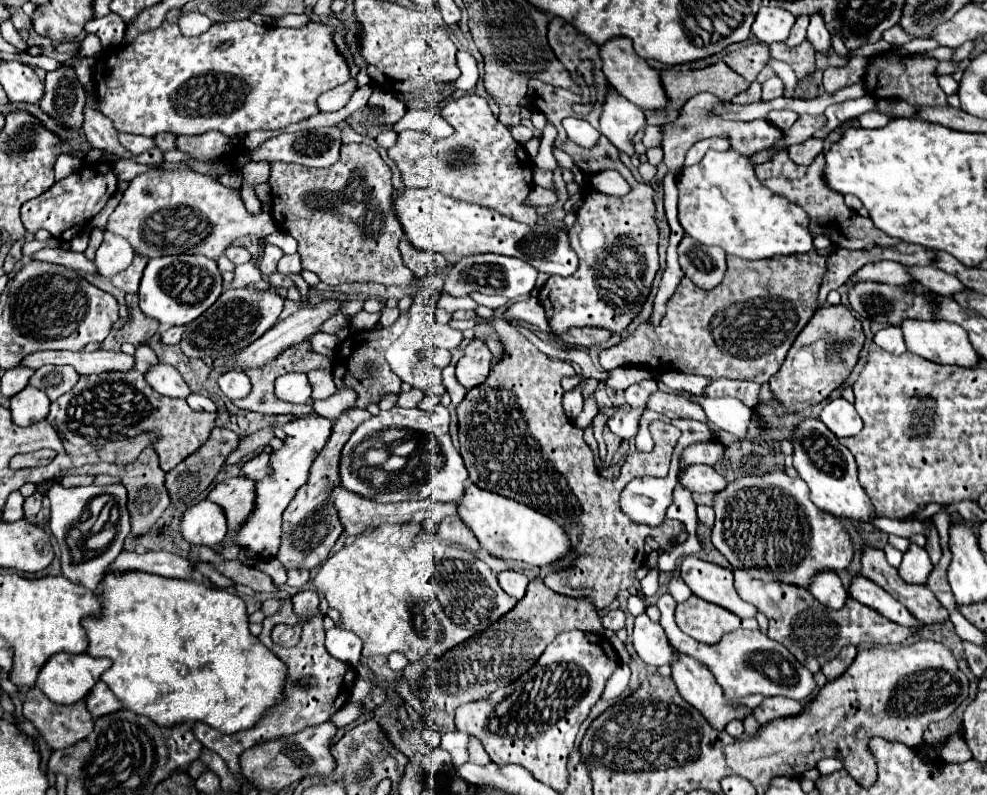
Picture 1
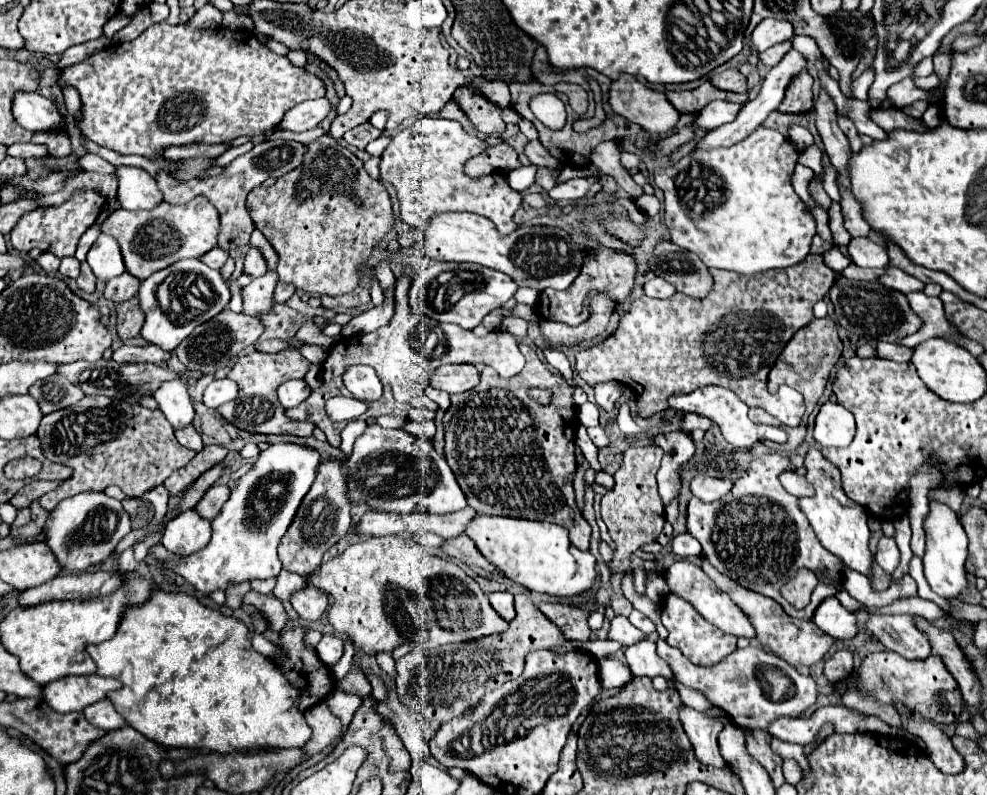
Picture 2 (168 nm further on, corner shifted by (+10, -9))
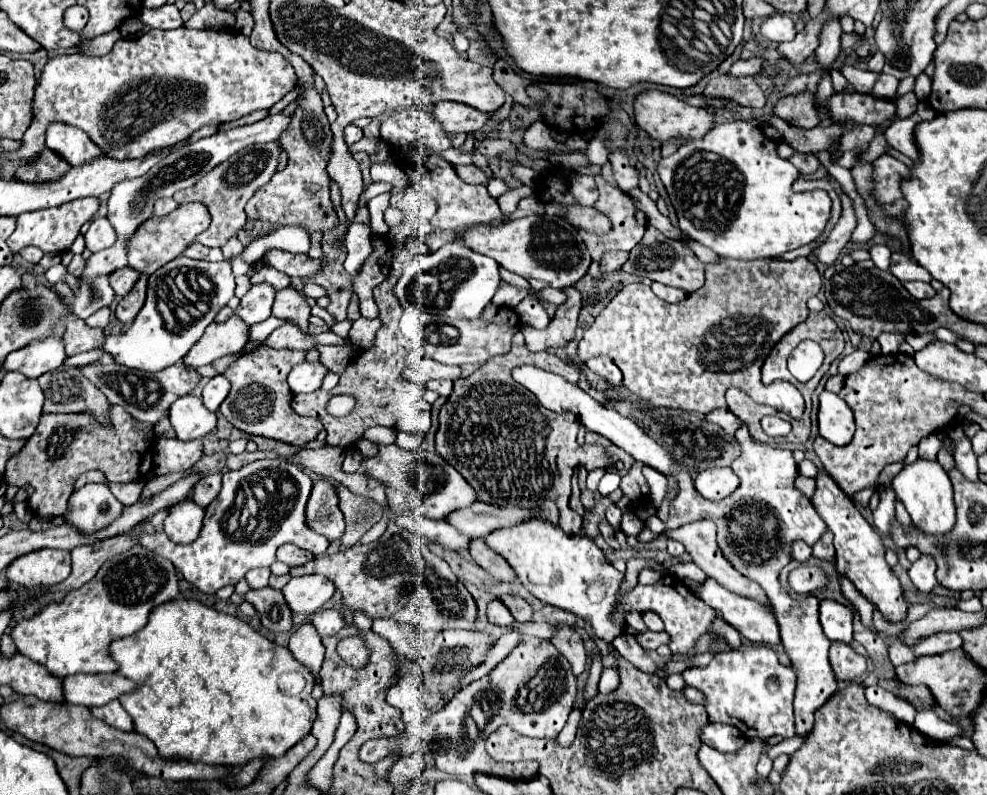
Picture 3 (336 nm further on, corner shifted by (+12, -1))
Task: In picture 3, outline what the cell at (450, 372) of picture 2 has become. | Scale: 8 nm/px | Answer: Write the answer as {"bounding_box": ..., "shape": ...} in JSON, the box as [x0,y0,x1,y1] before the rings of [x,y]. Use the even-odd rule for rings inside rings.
{"bounding_box":[404,356,460,384],"shape":[[[426,356],[422,360],[418,360],[414,366],[404,370],[404,378],[414,384],[426,384],[428,380],[434,380],[434,378],[456,380],[458,376],[460,376],[460,366],[446,366],[432,358],[426,358]]]}

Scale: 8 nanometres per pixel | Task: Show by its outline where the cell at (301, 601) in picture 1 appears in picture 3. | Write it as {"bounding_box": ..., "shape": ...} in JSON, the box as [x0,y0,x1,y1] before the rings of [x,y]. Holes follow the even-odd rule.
{"bounding_box":[282,574,334,614],"shape":[[[310,574],[310,576],[292,578],[282,588],[282,594],[292,612],[314,614],[332,598],[334,584],[322,574]]]}

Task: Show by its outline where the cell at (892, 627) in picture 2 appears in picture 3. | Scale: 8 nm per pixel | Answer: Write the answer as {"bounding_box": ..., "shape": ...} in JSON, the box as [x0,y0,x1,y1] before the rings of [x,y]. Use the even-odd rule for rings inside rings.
{"bounding_box":[912,632,962,656],"shape":[[[940,632],[940,634],[932,634],[932,636],[924,638],[922,642],[918,642],[916,646],[912,646],[912,652],[916,656],[930,656],[930,654],[942,654],[948,650],[956,650],[960,646],[962,646],[962,642],[956,632],[954,634]]]}

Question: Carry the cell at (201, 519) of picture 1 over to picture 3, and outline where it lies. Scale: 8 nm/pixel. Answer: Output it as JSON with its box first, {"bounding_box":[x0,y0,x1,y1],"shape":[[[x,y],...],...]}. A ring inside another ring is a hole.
{"bounding_box":[164,500,204,544],"shape":[[[192,500],[178,502],[172,506],[172,514],[164,520],[164,532],[168,538],[176,544],[188,544],[194,542],[202,530],[202,518],[204,510],[194,504]]]}

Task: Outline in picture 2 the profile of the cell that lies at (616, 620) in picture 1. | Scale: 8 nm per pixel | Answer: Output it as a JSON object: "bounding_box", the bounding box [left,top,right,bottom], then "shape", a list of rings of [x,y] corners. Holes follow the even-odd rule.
{"bounding_box":[608,614,644,646],"shape":[[[618,614],[618,616],[614,616],[612,622],[610,622],[608,638],[610,638],[610,640],[618,640],[618,642],[624,644],[624,646],[630,646],[630,644],[642,640],[642,638],[644,638],[644,632],[640,632],[638,628],[634,628],[626,616],[620,616],[620,614]]]}

